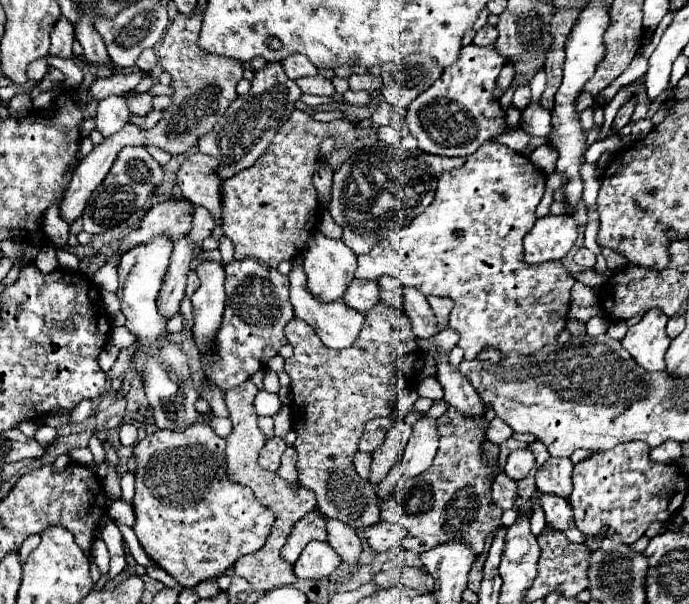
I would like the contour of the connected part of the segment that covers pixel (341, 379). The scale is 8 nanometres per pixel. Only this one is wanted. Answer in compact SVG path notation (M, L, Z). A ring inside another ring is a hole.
M384 303L374 305L366 313L366 327L362 329L360 337L348 349L328 349L314 329L300 319L292 319L284 331L288 343L294 347L294 355L286 359L284 371L290 375L290 389L294 395L292 401L292 427L298 433L296 451L298 451L298 483L312 489L316 493L318 509L332 519L338 519L352 529L366 529L380 521L378 509L378 495L370 481L360 479L352 465L352 457L358 451L358 439L364 431L366 421L374 417L386 417L392 413L394 399L402 387L414 381L414 359L406 351L406 345L414 341L414 333L410 331L410 319L406 315L396 313L394 309L386 307Z

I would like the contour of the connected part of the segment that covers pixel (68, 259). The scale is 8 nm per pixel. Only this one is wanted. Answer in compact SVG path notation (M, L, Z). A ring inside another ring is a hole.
M56 249L56 255L58 255L60 269L64 269L64 271L78 271L78 263L80 261L72 253L68 253L64 249Z

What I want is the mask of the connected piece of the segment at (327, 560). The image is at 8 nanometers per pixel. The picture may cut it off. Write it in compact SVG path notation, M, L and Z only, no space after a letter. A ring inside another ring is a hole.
M326 541L308 543L298 561L294 563L294 575L298 579L324 579L340 567L342 559Z

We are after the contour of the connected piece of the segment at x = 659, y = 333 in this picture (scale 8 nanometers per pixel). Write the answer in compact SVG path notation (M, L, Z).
M654 307L636 325L632 325L626 337L622 339L622 347L646 371L666 369L664 355L672 343L664 331L666 323L668 317L662 313L660 307Z

